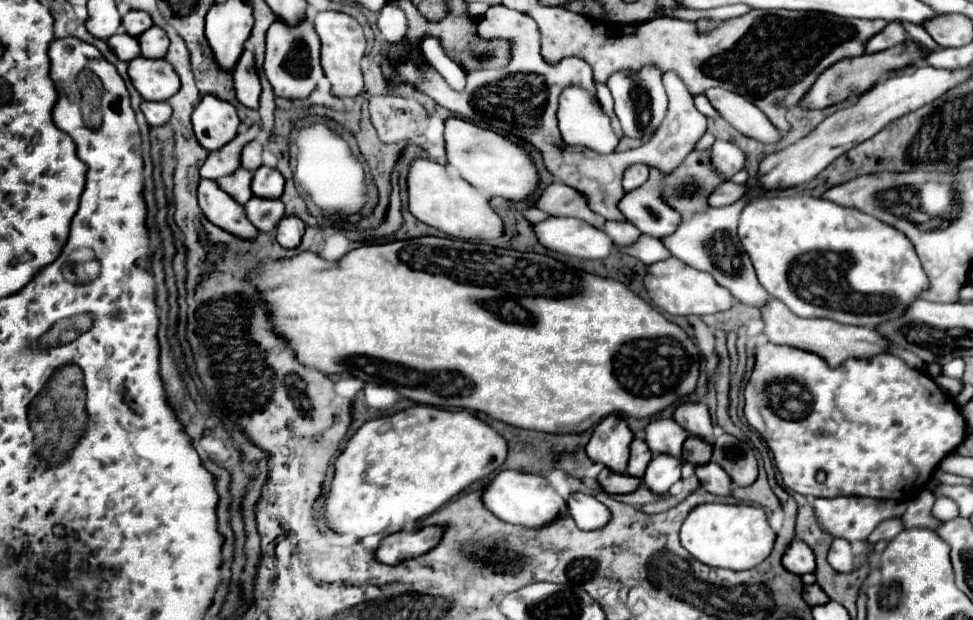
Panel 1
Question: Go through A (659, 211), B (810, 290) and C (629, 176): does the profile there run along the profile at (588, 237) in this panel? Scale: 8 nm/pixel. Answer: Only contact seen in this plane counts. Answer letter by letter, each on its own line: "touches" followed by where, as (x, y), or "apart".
A: apart
B: apart
C: apart

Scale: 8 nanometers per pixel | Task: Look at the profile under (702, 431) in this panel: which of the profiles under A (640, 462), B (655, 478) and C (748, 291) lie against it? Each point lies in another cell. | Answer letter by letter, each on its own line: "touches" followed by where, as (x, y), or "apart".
A: apart
B: apart
C: apart

